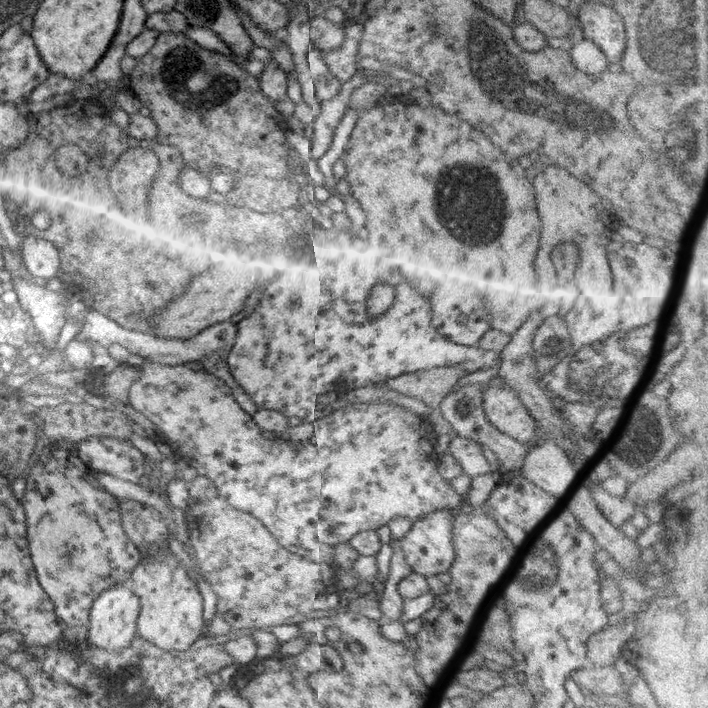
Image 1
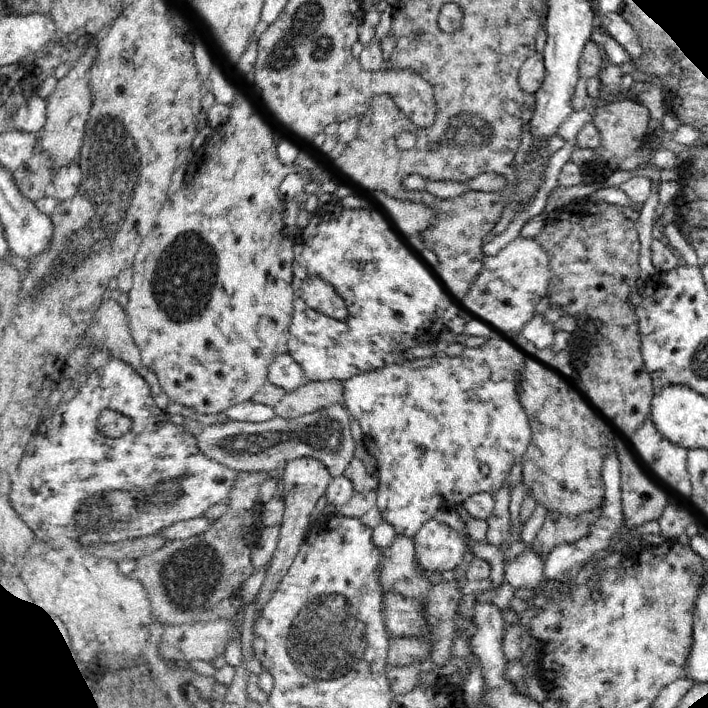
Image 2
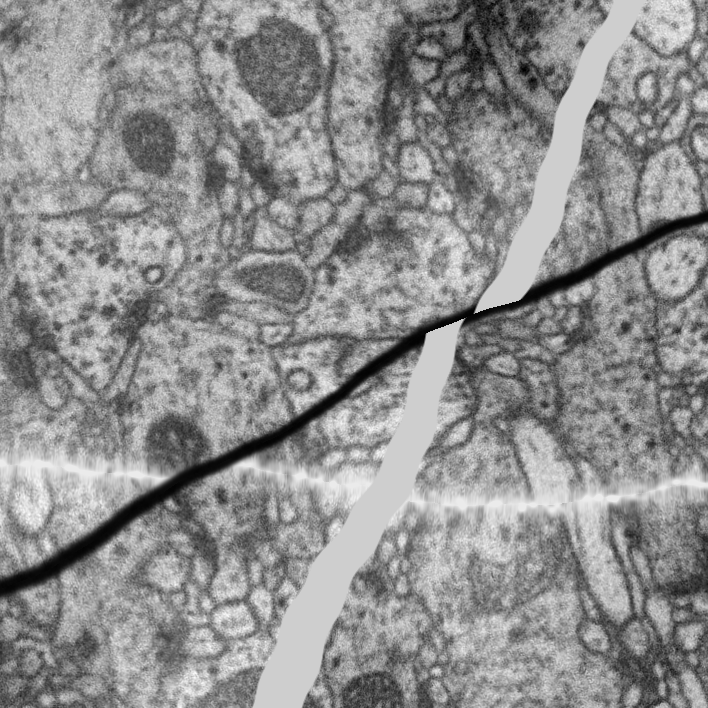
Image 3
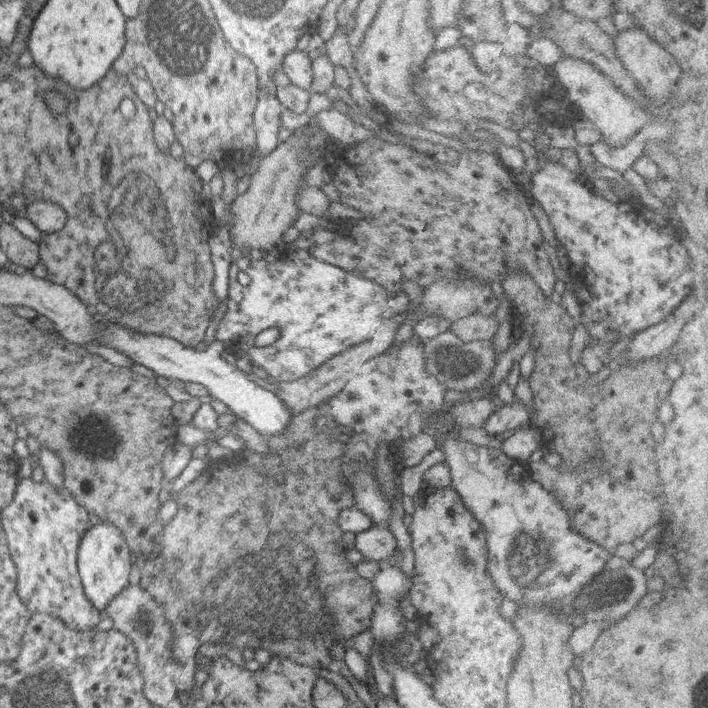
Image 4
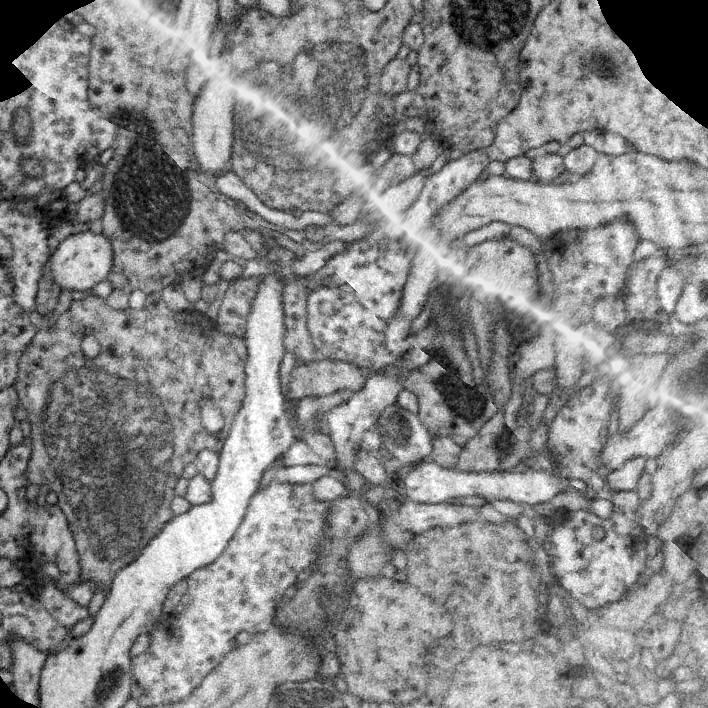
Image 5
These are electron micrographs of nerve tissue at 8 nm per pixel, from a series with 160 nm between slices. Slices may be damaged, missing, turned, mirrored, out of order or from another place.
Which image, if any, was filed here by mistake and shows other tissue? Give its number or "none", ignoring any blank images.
none

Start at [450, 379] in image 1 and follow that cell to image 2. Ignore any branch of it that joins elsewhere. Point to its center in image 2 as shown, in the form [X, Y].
[312, 397]

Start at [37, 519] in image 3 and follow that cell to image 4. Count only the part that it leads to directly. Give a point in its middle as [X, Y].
[615, 116]

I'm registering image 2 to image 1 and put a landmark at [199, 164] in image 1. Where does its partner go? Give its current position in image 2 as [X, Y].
[348, 106]

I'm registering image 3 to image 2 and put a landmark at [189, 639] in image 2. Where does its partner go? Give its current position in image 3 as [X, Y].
[130, 65]

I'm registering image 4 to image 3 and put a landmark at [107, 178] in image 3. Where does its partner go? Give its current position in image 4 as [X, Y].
[654, 390]

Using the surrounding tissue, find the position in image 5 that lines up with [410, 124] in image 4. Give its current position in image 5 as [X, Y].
[575, 263]

